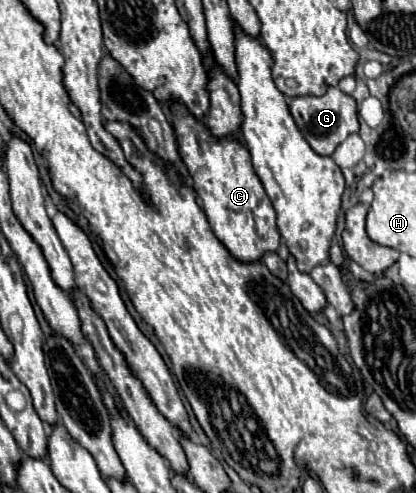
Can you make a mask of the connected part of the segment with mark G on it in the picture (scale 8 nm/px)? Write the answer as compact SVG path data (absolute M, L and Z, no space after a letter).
M329 86L329 90L323 96L297 96L289 104L291 114L309 142L309 146L321 154L321 156L331 156L335 148L353 132L359 132L359 122L357 122L357 102L349 96L343 94L337 86Z

